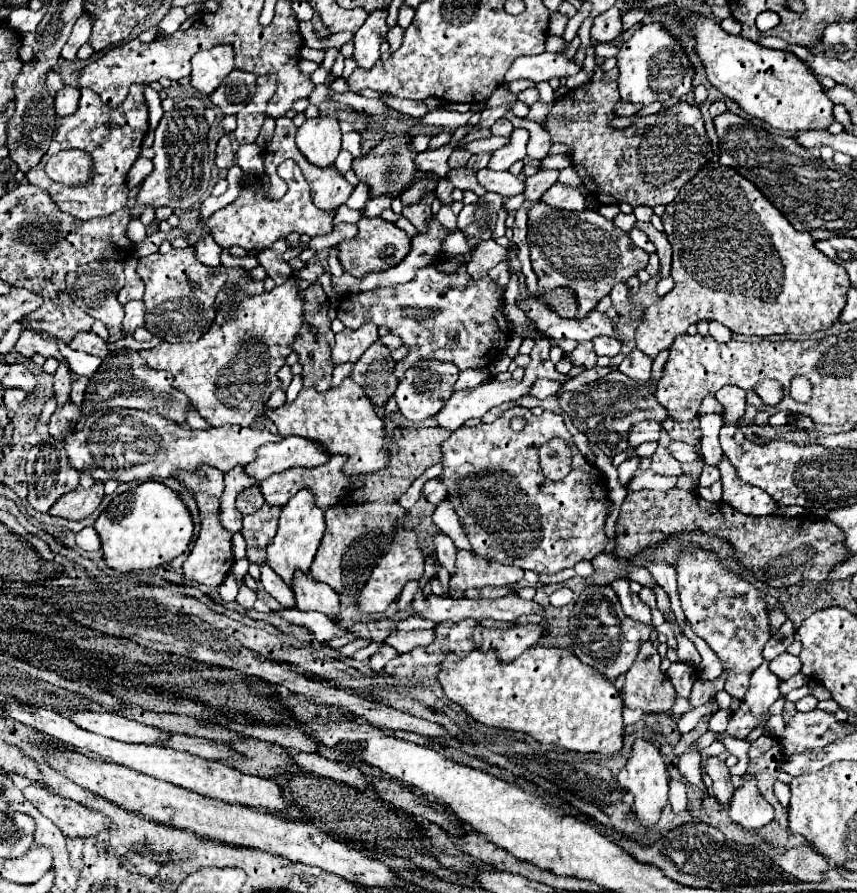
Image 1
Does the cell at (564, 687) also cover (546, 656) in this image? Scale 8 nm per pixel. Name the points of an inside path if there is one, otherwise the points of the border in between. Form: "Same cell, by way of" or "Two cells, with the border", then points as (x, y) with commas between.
Same cell, by way of (554, 672)

